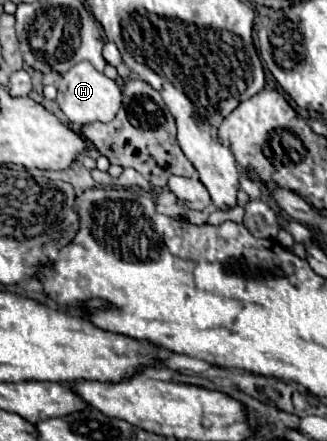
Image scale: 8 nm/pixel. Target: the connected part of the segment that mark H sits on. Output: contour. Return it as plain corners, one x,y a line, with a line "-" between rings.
77,63
73,69
69,69
63,77
61,77
61,83
59,83
59,93
57,93
57,103
61,107
61,111
65,113
65,117
81,127
81,125
87,125
87,123
93,123
93,121
101,121
101,123
109,123
115,119
121,103
123,103
123,93
121,93
121,87
105,77
103,73
95,71
91,63

